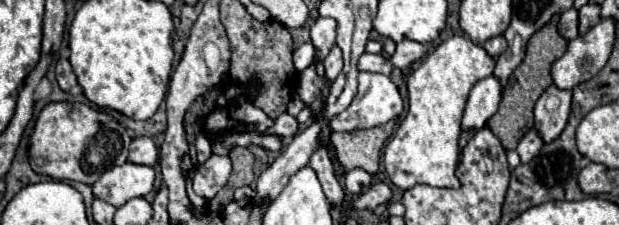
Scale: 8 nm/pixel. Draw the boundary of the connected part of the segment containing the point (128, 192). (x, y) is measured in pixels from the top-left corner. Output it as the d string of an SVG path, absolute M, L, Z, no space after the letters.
M125 163L105 171L93 185L93 195L113 207L125 205L133 197L145 197L155 183L155 171L147 165Z

